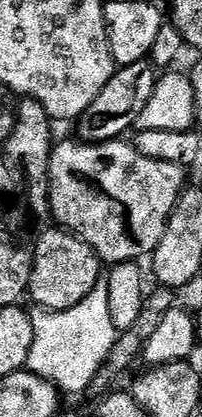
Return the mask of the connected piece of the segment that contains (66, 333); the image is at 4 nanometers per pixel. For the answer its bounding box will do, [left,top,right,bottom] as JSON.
[27,281,118,395]

